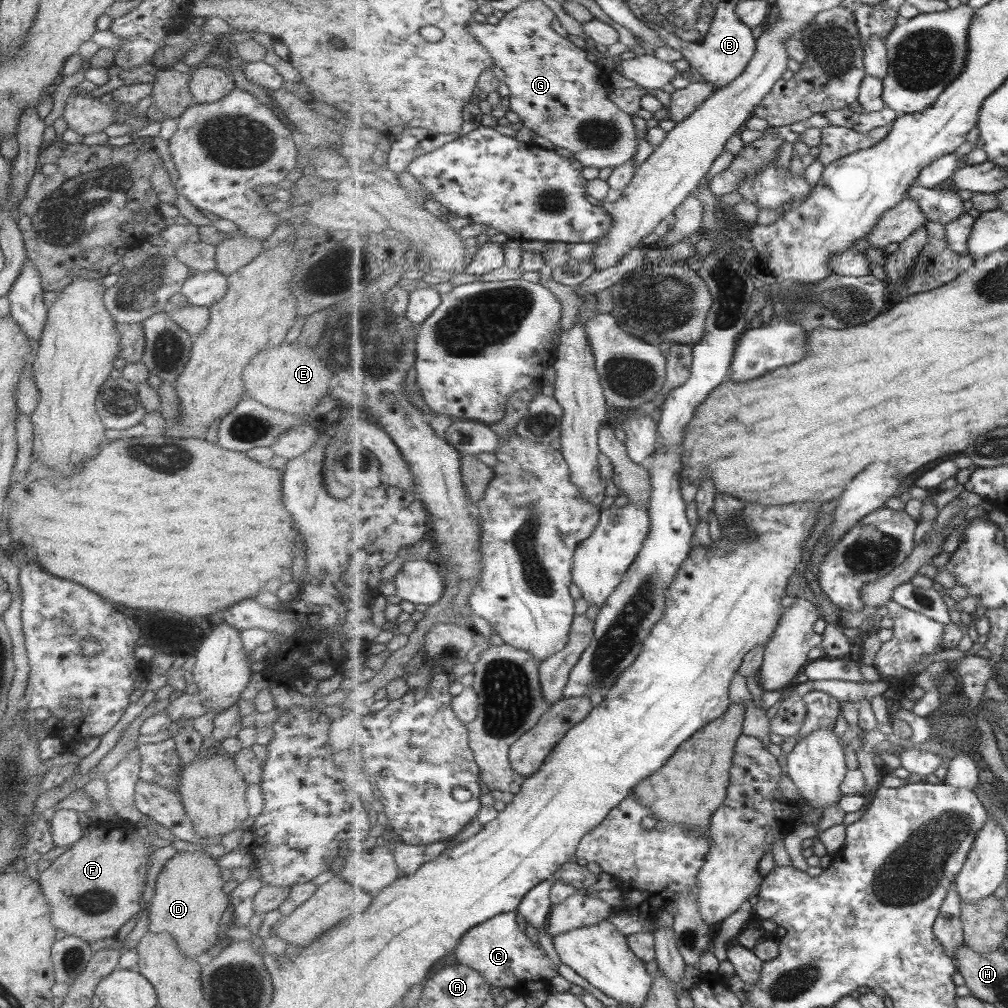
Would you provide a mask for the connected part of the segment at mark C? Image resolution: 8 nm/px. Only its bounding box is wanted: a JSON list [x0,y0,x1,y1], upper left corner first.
[455,912,559,998]

